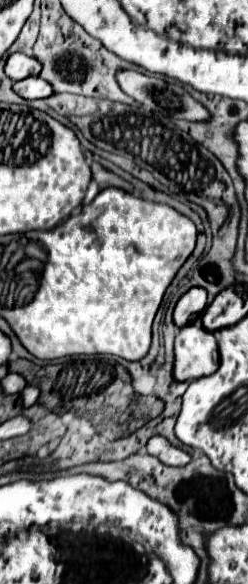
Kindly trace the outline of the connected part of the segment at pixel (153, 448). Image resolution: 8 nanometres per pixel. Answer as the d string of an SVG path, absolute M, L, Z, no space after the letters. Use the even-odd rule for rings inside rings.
M154 435L150 437L148 445L146 445L148 453L154 455L156 459L160 459L164 465L172 465L172 467L184 467L186 463L190 463L190 455L174 445L168 443L168 439Z

